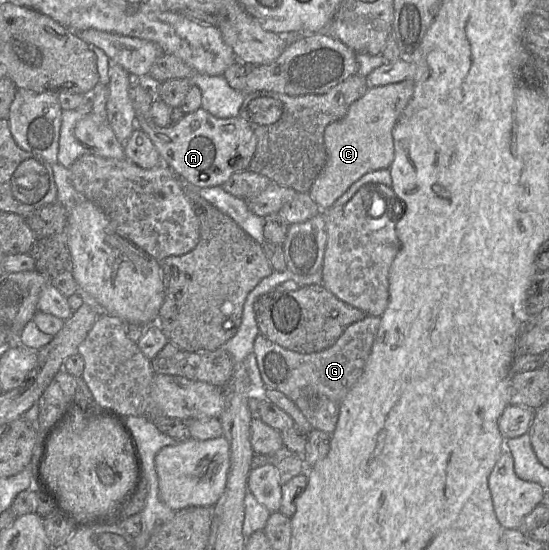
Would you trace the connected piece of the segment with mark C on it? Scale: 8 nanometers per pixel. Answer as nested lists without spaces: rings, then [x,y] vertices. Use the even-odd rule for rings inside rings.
[[[412,79],[369,87],[363,96],[349,106],[342,119],[326,127],[326,162],[308,192],[321,210],[332,207],[350,185],[364,174],[390,167],[394,160],[392,130],[413,92]]]

